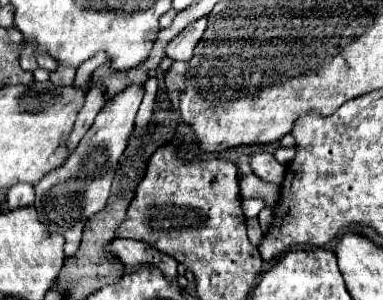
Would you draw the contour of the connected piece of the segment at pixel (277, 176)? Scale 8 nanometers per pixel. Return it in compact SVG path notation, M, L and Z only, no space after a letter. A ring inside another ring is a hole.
M271 153L253 155L251 169L255 171L255 175L259 175L263 181L269 181L269 183L281 183L285 177L285 165L277 163L277 159Z

